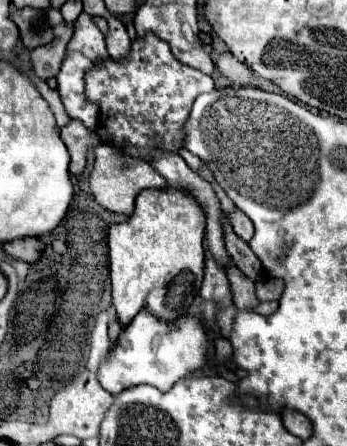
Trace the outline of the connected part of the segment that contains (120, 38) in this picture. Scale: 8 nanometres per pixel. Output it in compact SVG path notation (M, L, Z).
M107 16L107 22L109 22L109 34L105 38L107 42L107 52L113 60L121 60L127 56L127 52L131 50L131 38L125 30L125 26L115 18L115 16Z

